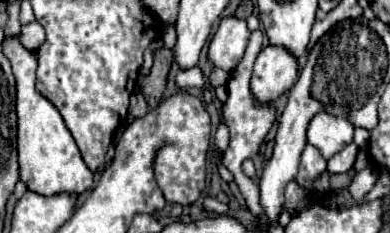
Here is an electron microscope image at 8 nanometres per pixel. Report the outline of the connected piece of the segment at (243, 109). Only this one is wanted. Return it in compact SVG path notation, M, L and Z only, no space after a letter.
M257 29L251 33L251 39L249 39L249 45L247 45L247 51L243 55L243 59L239 61L239 65L235 67L235 71L231 73L231 79L227 83L227 103L223 105L223 121L225 125L229 127L231 131L231 141L229 141L229 147L227 151L223 153L223 165L235 175L235 183L239 185L245 201L247 201L247 207L249 211L259 217L259 189L255 185L253 179L249 179L243 171L241 171L241 163L245 159L251 159L257 151L259 151L259 145L263 143L265 135L269 133L273 121L275 121L275 111L271 109L271 105L263 105L263 107L257 107L255 101L253 101L253 93L251 93L251 87L249 87L249 79L251 79L251 71L253 71L253 63L261 51L261 45L263 45L263 31Z

